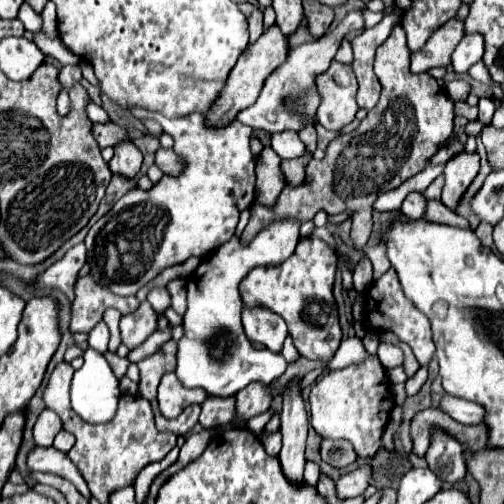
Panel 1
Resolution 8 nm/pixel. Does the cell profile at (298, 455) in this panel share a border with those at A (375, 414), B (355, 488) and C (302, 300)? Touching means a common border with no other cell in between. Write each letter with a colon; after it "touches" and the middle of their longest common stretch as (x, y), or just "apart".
A: touches (309, 419)
B: apart
C: apart

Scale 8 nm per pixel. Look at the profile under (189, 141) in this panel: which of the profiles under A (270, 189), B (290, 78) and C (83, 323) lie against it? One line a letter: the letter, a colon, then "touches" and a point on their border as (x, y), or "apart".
A: touches (255, 177)
B: touches (246, 126)
C: touches (109, 287)

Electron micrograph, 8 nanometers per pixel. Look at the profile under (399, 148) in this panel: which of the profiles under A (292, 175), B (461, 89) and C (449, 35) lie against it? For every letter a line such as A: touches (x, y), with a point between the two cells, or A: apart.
A: touches (295, 186)
B: touches (448, 96)
C: touches (409, 67)

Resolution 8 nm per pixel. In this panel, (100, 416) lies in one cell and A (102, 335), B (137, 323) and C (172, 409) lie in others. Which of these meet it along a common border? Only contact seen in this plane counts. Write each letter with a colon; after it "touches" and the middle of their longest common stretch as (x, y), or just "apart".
A: touches (95, 350)
B: apart
C: apart

